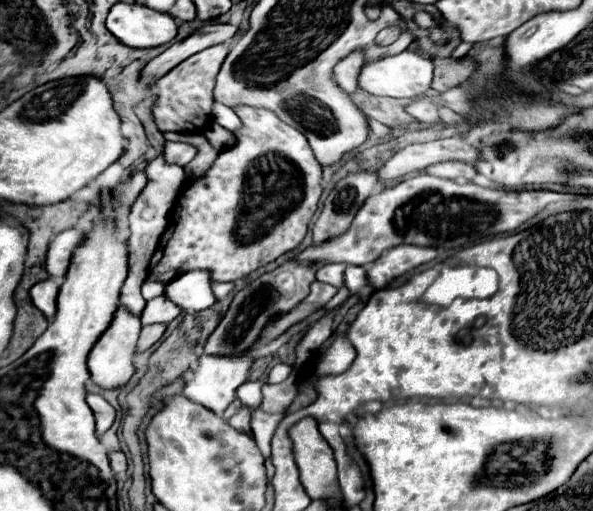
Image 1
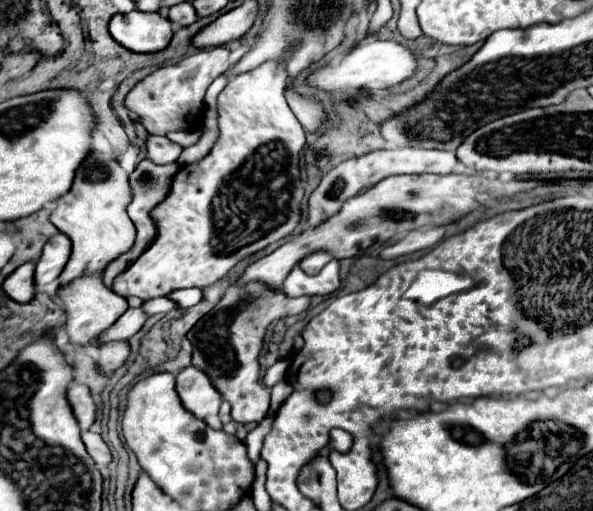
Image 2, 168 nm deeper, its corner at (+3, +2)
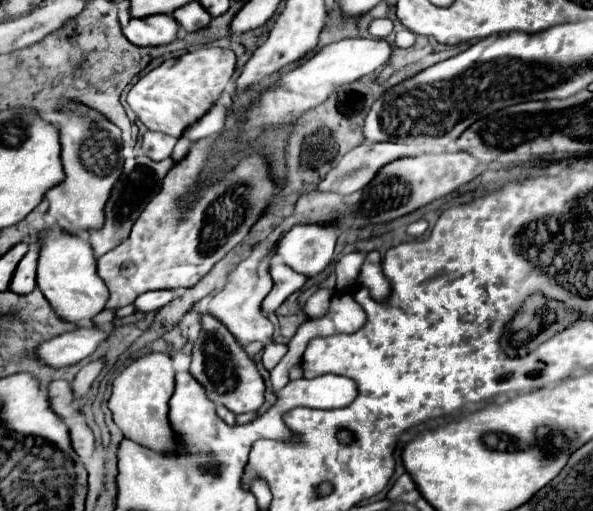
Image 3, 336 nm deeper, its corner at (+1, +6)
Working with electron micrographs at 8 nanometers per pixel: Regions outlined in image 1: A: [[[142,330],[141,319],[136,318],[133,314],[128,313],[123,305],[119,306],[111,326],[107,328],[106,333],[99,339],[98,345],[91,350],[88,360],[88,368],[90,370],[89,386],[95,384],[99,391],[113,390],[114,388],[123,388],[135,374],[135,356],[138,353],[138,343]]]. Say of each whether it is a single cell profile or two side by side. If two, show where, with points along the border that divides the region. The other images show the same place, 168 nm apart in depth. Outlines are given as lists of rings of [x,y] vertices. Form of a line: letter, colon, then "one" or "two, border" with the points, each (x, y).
A: one

